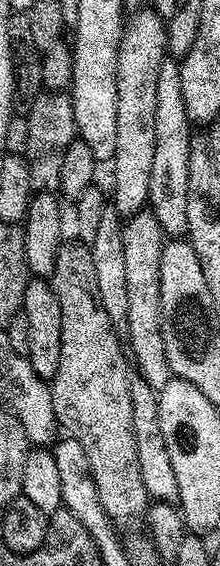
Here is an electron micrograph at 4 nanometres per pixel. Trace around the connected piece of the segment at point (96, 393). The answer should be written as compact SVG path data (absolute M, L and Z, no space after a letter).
M78 241L64 242L49 282L61 305L61 365L57 365L55 378L49 383L55 422L67 430L64 432L70 438L81 441L81 449L85 449L85 457L89 457L97 497L101 497L101 505L105 505L111 522L122 525L134 519L142 520L147 513L149 496L141 477L137 441L133 437L133 397L129 393L132 376L127 375L129 359L120 332L112 325L99 300L90 246Z

